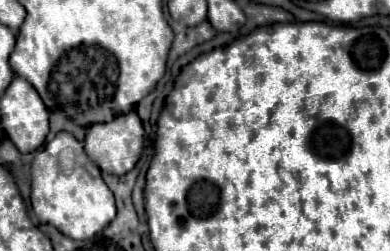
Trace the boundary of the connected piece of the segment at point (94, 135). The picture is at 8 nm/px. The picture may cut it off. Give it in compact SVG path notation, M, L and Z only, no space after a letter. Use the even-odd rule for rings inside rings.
M135 112L119 114L111 122L99 122L87 128L85 134L85 152L87 156L101 168L105 174L127 174L139 160L141 150L143 150L143 126L141 120Z

